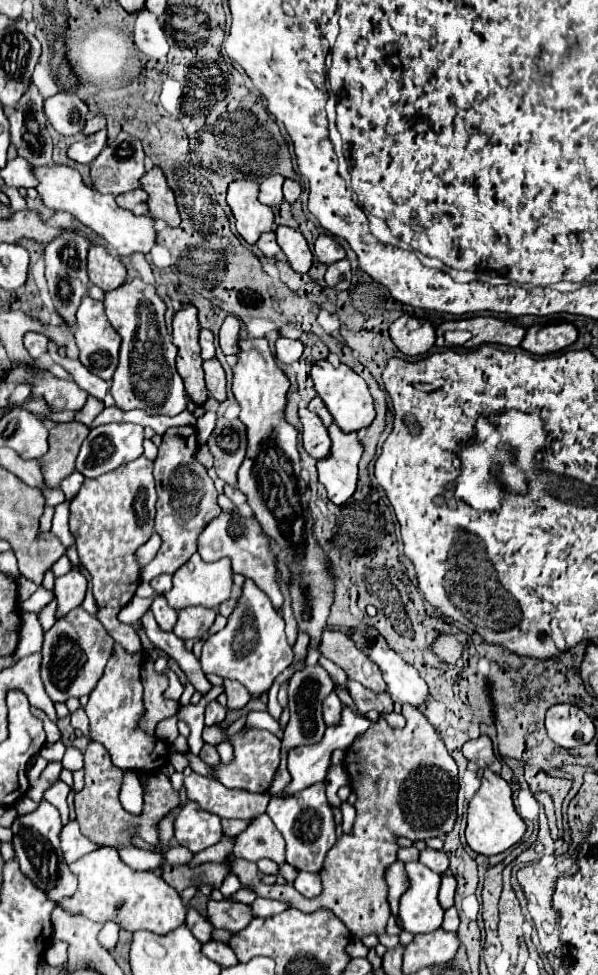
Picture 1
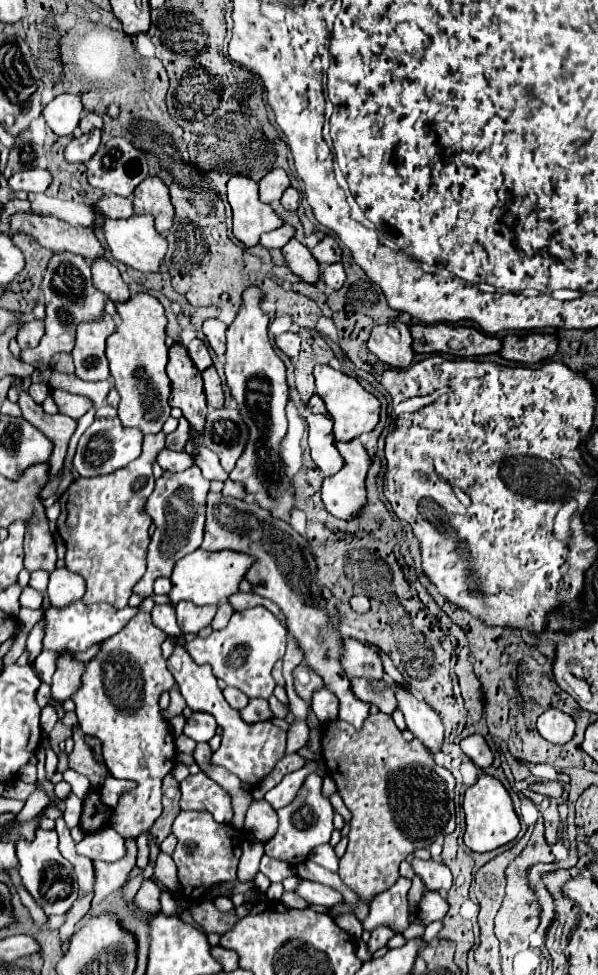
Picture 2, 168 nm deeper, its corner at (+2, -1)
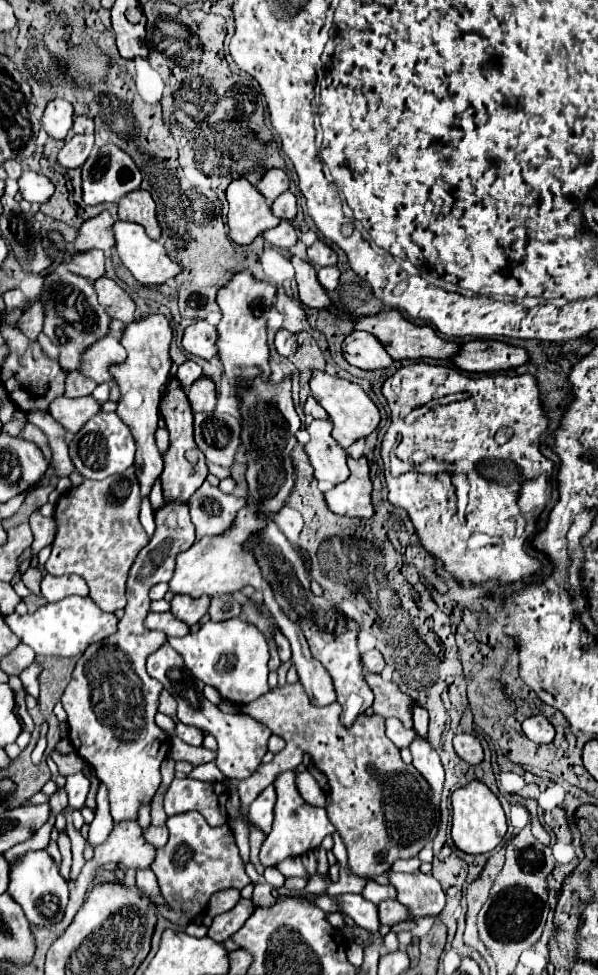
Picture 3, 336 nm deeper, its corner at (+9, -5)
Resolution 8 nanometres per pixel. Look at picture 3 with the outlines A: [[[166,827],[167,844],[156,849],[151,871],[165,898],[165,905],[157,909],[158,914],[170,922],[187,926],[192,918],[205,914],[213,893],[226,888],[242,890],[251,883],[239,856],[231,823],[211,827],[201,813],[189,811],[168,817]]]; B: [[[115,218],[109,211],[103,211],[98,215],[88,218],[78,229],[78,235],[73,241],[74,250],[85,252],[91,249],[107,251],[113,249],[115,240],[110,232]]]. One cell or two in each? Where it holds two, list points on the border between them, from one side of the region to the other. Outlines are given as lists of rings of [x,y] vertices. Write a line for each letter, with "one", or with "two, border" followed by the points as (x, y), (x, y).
A: one
B: one

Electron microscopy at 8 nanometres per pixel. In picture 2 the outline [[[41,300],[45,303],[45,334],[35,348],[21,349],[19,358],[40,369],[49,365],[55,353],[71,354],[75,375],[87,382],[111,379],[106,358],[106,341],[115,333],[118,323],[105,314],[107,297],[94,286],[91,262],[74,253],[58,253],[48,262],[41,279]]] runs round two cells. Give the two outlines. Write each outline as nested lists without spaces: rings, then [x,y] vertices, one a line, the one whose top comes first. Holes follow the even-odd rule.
[[[58,253],[48,262],[41,279],[41,300],[45,303],[45,334],[35,348],[21,349],[19,358],[27,365],[40,369],[49,365],[55,353],[71,354],[75,347],[77,325],[99,321],[105,315],[107,297],[94,286],[91,262],[74,253]]]
[[[108,314],[99,321],[77,325],[75,347],[71,357],[75,375],[87,382],[111,379],[109,362],[106,358],[106,341],[117,329],[118,323]]]

